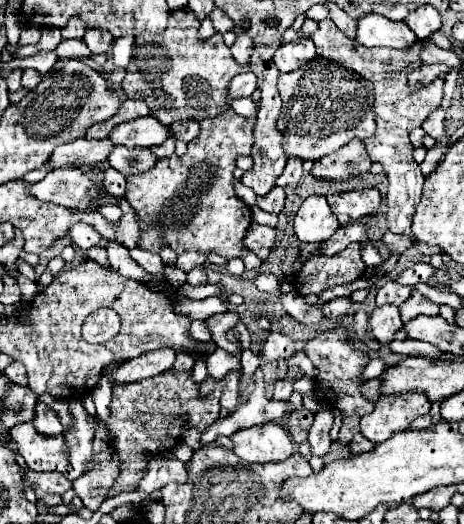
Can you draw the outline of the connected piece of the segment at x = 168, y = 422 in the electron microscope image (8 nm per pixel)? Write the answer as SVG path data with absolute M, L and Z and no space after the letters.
M164 372L130 384L114 384L108 426L110 426L110 442L118 450L118 456L122 460L122 468L120 468L122 472L114 482L110 496L134 490L142 478L142 474L138 472L142 472L148 464L148 454L174 448L180 438L182 426L186 422L190 422L198 430L204 430L214 420L218 420L218 410L220 410L218 400L222 388L224 386L218 380L210 396L200 398L200 388L192 380L190 372Z

